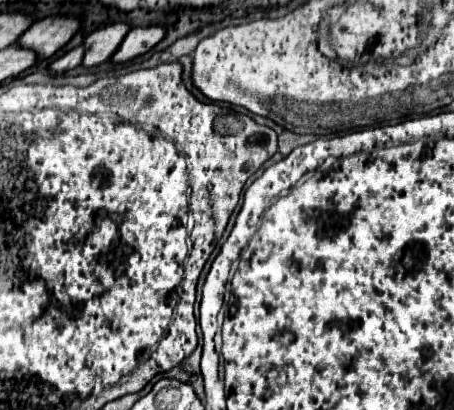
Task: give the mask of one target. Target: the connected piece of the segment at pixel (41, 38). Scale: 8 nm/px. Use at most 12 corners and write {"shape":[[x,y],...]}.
{"shape":[[50,16],[16,40],[36,54],[54,56],[78,30],[76,18]]}

